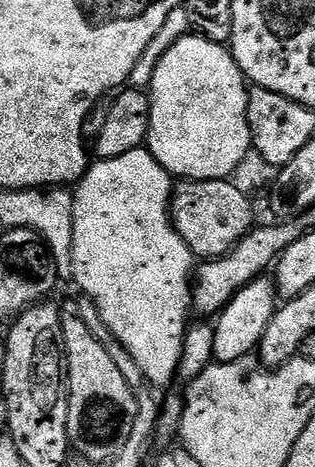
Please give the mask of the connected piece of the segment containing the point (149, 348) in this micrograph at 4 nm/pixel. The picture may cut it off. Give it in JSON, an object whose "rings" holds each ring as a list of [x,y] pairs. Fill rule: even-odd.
{"rings":[[[142,146],[129,153],[121,153],[121,157],[92,162],[73,194],[73,283],[95,302],[104,325],[127,350],[136,369],[149,382],[163,387],[171,378],[176,378],[179,369],[183,341],[189,330],[187,318],[193,315],[193,268],[197,263],[189,245],[185,245],[171,225],[169,208],[173,177],[151,156],[146,146]],[[135,230],[152,231],[159,238],[159,248],[144,253],[144,263],[139,263],[138,257],[129,248],[123,247],[123,235]]]}

